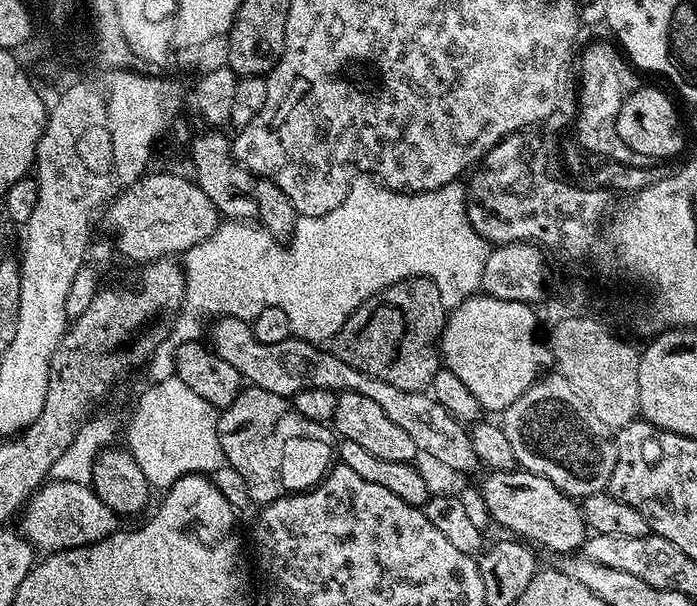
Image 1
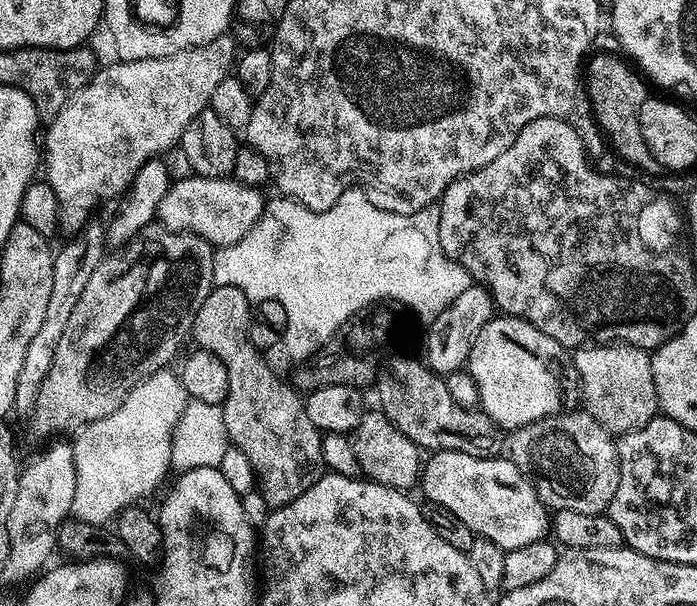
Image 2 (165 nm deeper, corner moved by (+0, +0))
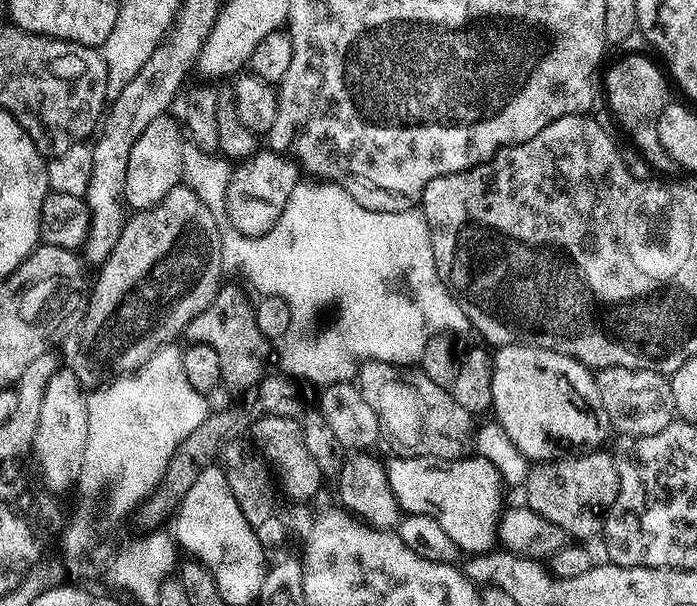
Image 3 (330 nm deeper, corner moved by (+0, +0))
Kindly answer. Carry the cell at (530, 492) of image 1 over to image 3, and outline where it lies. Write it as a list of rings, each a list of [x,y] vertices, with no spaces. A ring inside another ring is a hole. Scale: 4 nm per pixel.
[[[479,454],[462,460],[443,460],[433,456],[404,456],[388,460],[388,481],[401,513],[433,516],[450,534],[464,554],[483,554],[498,544],[498,521],[505,503],[505,485],[498,469]]]

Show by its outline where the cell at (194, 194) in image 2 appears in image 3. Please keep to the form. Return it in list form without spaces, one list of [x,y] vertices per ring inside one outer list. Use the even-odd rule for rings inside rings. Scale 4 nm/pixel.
[[[258,150],[249,160],[239,161],[228,181],[226,209],[232,223],[229,225],[246,237],[266,234],[278,222],[290,198],[290,190],[298,183],[296,172],[297,165],[291,159],[271,150]]]

